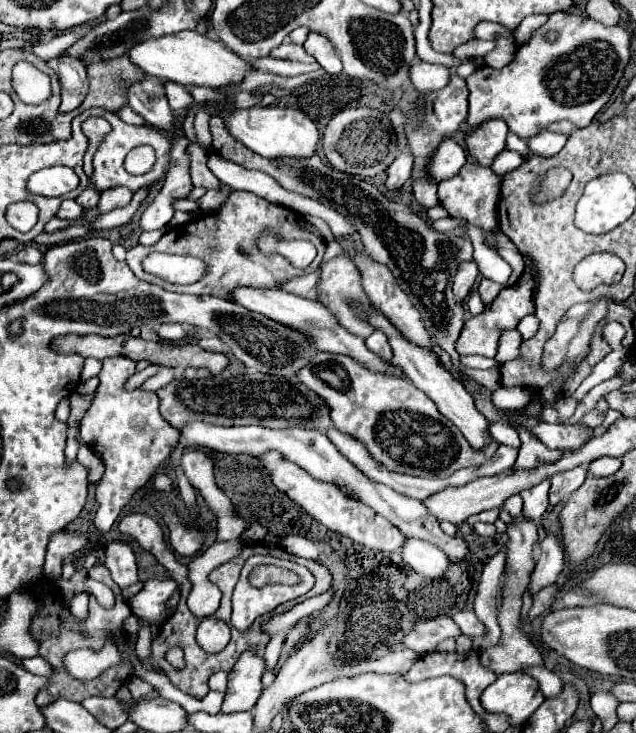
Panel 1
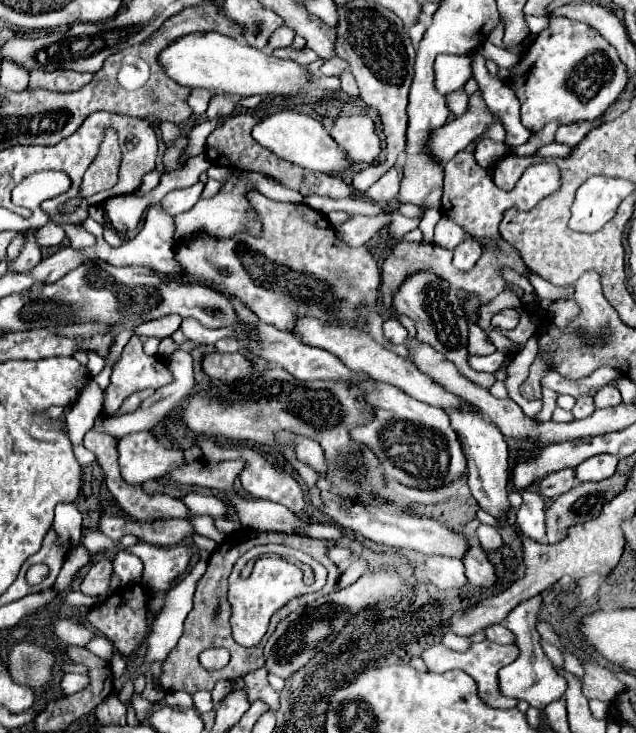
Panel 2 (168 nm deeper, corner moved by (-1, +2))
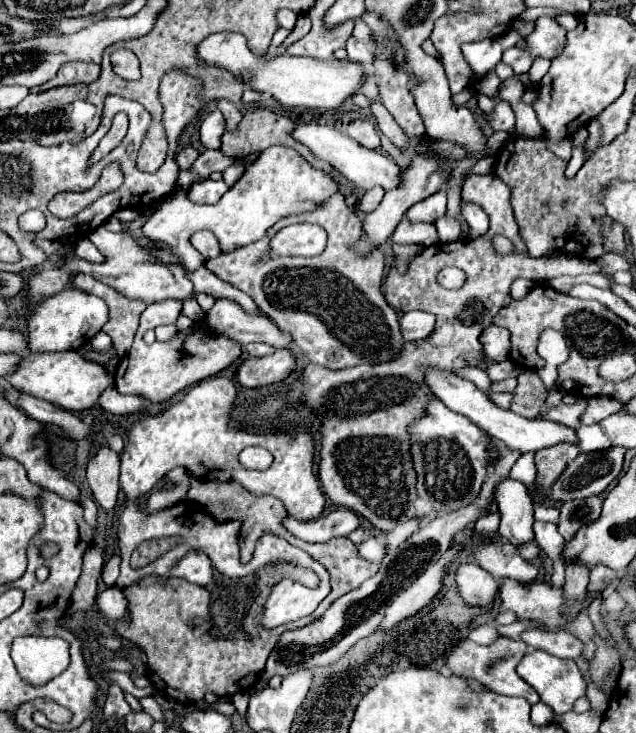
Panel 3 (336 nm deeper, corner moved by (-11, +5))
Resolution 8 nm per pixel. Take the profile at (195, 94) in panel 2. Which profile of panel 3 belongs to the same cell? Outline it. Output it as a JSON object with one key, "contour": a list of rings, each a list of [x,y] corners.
{"contour":[[[219,99],[217,101],[217,107],[219,107],[219,111],[223,113],[223,117],[227,121],[227,131],[235,131],[237,125],[239,125],[239,121],[241,121],[241,117],[243,117],[241,111],[233,103],[229,103],[225,99]]]}

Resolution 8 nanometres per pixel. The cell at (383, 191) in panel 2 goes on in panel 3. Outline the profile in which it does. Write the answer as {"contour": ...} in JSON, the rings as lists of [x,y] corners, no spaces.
{"contour":[[[373,187],[373,189],[365,191],[365,193],[359,197],[359,205],[357,205],[357,209],[363,211],[363,213],[373,211],[373,209],[379,205],[379,201],[383,199],[383,195],[385,195],[385,191],[383,191],[381,187]]]}

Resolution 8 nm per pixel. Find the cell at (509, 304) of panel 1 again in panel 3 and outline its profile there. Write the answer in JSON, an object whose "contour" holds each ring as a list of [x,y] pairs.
{"contour":[[[490,325],[481,333],[479,341],[483,343],[485,357],[491,361],[505,361],[509,355],[507,342],[510,342],[510,333],[507,329]]]}

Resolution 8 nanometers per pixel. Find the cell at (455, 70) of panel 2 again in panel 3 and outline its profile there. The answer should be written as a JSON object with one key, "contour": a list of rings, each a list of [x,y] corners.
{"contour":[[[509,29],[507,33],[487,39],[487,41],[473,41],[463,45],[463,57],[469,61],[471,69],[479,75],[477,79],[485,77],[489,71],[495,69],[495,65],[501,61],[501,55],[505,49],[517,45],[521,41],[521,33],[515,29]]]}

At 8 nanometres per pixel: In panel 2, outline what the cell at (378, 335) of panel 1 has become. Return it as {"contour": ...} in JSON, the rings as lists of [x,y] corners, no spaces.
{"contour":[[[389,318],[383,324],[383,334],[391,344],[403,344],[407,340],[407,330],[401,326],[401,322],[397,318]]]}

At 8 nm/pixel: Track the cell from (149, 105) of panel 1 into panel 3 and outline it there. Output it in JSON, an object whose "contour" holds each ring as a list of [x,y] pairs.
{"contour":[[[206,179],[202,183],[195,183],[193,187],[189,189],[189,199],[193,203],[207,203],[207,205],[213,205],[217,203],[219,199],[227,192],[229,187],[223,180],[214,181]]]}

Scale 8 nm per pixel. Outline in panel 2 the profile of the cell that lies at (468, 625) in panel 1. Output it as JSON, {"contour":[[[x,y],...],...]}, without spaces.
{"contour":[[[491,624],[489,628],[483,630],[485,638],[495,642],[495,644],[513,644],[513,632],[507,630],[503,624]]]}

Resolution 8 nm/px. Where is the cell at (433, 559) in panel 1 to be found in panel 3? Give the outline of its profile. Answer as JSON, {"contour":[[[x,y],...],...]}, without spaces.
{"contour":[[[475,563],[461,565],[457,569],[455,581],[459,585],[461,597],[469,605],[487,607],[487,605],[491,605],[499,597],[499,585],[501,583],[497,579],[493,579],[491,573],[487,573],[485,569],[481,569]]]}

